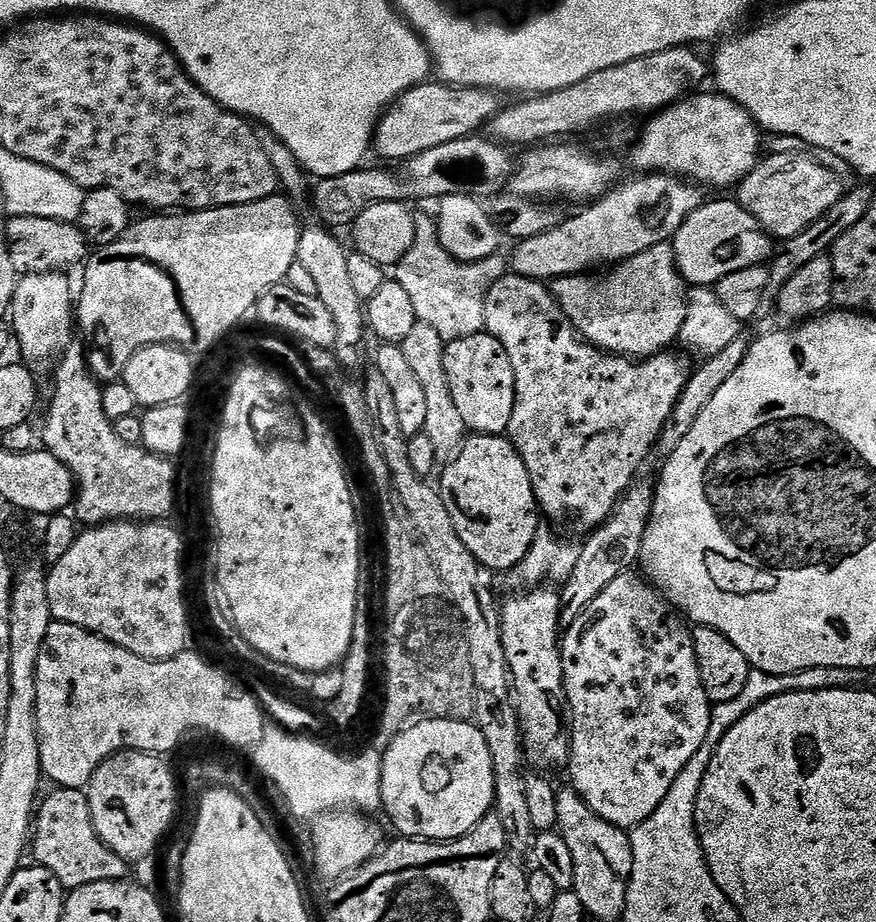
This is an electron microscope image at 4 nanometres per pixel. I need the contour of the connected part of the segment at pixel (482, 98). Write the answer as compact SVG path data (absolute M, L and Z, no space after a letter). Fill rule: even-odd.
M425 82L404 92L376 125L374 152L384 160L403 162L434 146L477 135L502 107L501 97L485 88L454 88L443 82Z

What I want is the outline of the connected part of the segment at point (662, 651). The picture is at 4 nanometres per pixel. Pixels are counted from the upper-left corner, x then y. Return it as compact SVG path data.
M629 570L614 578L575 622L567 625L560 646L564 698L570 717L566 771L572 775L571 787L598 818L625 830L646 822L662 806L662 798L670 794L682 766L706 742L714 707L702 690L692 628L643 575L634 573Z

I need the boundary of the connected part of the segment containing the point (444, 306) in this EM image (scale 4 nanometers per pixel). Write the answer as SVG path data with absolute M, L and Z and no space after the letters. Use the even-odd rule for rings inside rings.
M417 213L415 217L414 242L394 266L394 278L398 286L405 288L414 305L417 321L426 326L434 326L434 330L445 342L470 338L470 334L485 331L486 294L490 294L490 286L494 286L494 282L509 275L509 261L505 257L503 260L500 254L468 263L455 260L443 249L435 219L429 213Z

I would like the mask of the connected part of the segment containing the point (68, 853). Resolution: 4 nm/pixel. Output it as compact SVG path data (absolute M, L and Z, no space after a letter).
M59 786L53 787L51 790L53 792L48 797L45 795L39 801L38 809L34 814L34 835L30 840L30 852L31 855L32 852L36 855L34 857L35 863L40 864L46 870L50 870L50 874L54 874L54 878L58 878L58 882L66 890L81 888L83 884L93 884L99 880L129 879L129 861L123 860L118 854L114 854L114 850L110 850L106 846L106 842L102 842L98 830L94 830L87 791Z

